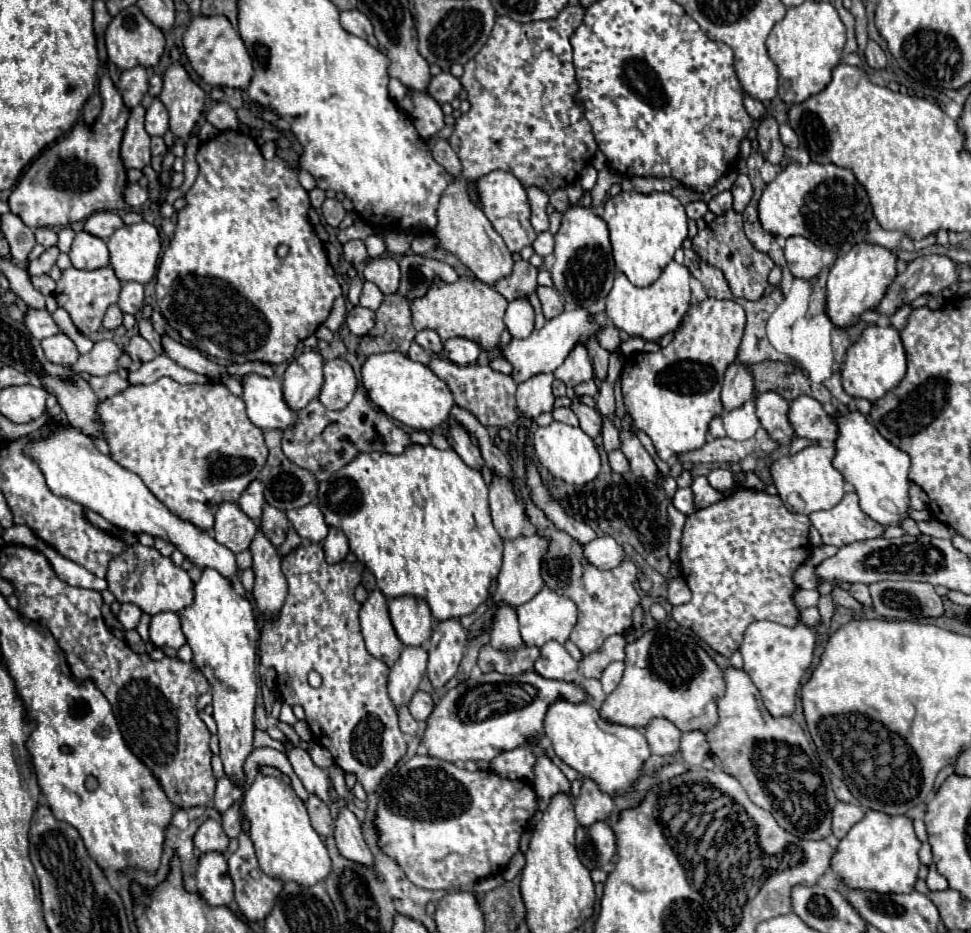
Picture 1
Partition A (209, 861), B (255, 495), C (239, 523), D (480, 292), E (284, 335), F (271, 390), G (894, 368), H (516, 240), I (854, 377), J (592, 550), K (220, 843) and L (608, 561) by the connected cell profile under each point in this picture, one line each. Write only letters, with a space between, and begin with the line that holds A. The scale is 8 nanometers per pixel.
A
B
C
D
E
F
G I
H
J L
K

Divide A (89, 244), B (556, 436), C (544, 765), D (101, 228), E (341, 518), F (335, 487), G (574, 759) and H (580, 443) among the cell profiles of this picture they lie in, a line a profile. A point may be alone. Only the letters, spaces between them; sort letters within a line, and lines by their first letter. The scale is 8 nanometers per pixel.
A
B H
C
D
E F
G

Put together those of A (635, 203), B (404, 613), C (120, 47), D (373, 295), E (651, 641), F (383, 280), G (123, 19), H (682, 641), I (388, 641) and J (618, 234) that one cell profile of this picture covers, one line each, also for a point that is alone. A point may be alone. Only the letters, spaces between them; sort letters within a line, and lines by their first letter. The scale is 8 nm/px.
A J
B
C G
D
E H
F
I

